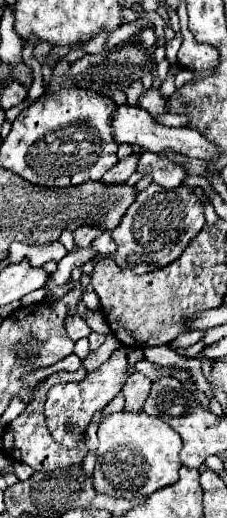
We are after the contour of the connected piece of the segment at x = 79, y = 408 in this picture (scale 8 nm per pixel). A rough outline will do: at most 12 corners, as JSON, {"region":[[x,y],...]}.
{"region":[[128,352],[82,382],[50,388],[46,424],[62,446],[76,446],[96,410],[128,378]]}

